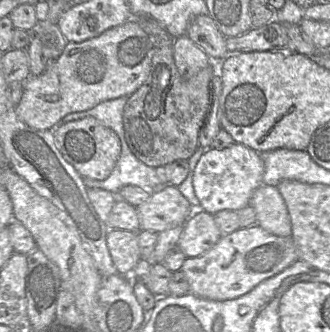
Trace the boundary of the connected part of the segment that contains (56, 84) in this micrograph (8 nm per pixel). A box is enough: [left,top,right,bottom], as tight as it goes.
[16,20,153,130]

